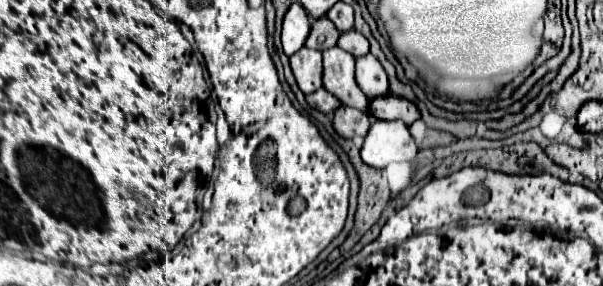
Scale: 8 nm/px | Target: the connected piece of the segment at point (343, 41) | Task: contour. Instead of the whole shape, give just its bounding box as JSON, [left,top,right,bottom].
[338,29,370,57]

